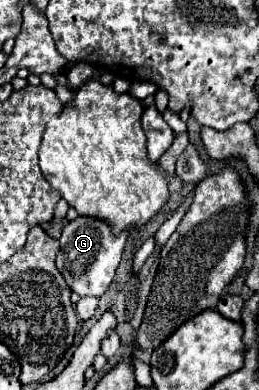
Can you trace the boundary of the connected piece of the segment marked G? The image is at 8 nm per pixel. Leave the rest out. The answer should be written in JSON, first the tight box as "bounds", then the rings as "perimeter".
{"bounds":[56,216,128,296],"perimeter":[[[78,216],[74,222],[68,222],[60,236],[60,252],[56,256],[56,268],[64,276],[70,290],[76,292],[78,296],[102,296],[116,274],[126,238],[128,232],[114,236],[110,226],[96,218]]]}

